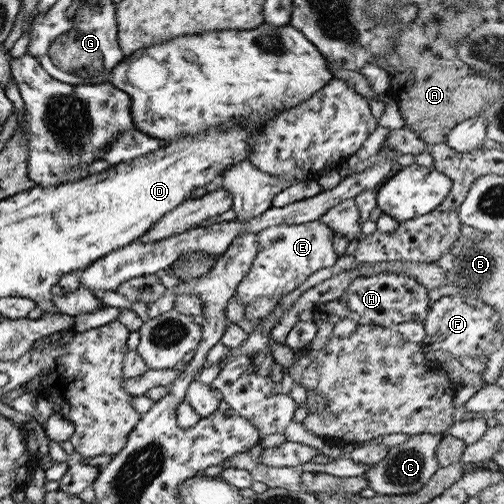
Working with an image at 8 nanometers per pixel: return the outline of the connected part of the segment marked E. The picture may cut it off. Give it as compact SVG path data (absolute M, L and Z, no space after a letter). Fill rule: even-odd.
M320 219L307 223L272 225L256 235L259 243L256 259L235 290L238 300L247 305L267 296L280 300L317 270L337 265L340 258L334 252L332 242L336 236L335 230Z

